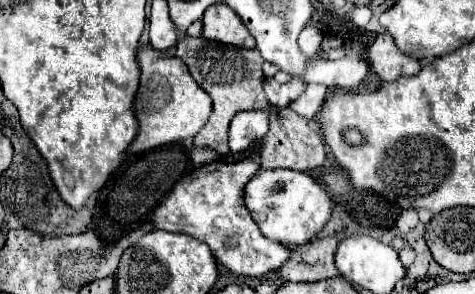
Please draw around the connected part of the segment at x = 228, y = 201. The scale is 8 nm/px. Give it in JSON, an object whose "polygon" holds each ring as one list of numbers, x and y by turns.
{"polygon":[[251,159,237,163,211,161,191,173,183,175,165,197,165,201,151,215,155,229,185,233,209,245,213,257,231,273,243,277,261,277,277,271,291,257,291,249,285,249,277,241,267,241,259,235,259,229,243,205,243,185,259,171,259,165]]}

